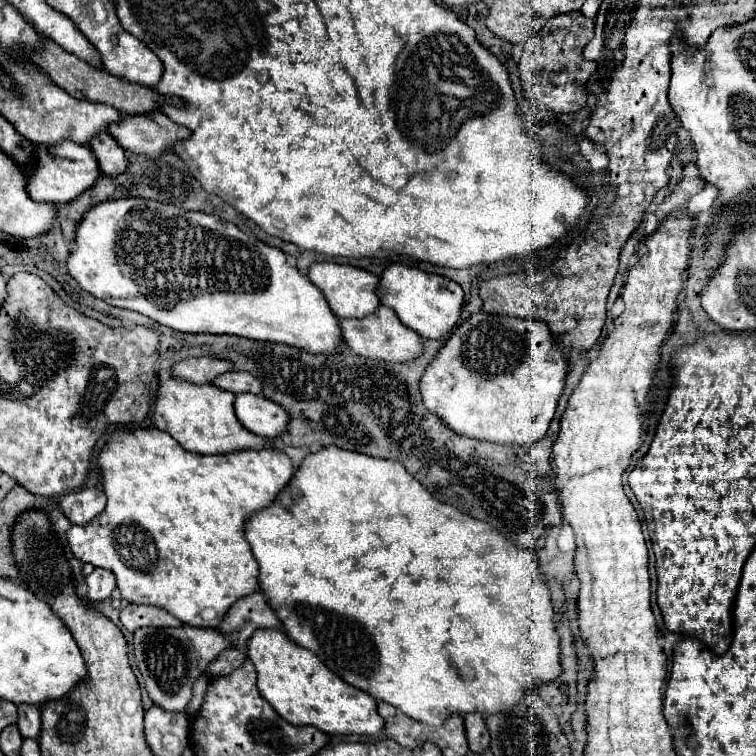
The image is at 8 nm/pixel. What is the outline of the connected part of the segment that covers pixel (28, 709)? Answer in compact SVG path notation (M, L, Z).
M20 703L18 705L18 723L16 725L18 725L22 737L36 739L38 731L40 731L40 707Z

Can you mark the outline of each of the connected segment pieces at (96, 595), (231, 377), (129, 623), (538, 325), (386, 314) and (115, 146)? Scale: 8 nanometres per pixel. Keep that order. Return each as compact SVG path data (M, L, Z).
M96 567L88 577L86 577L86 597L90 601L104 601L112 595L116 589L116 575L110 573L108 569Z
M232 371L232 373L226 373L226 375L218 375L218 379L212 381L214 385L218 385L220 389L226 389L226 391L232 391L232 393L262 393L262 385L260 381L250 375L250 373L240 373L240 371Z
M126 605L120 611L120 621L130 633L134 633L140 627L180 627L182 625L168 611L154 605Z
M476 313L456 327L436 359L426 367L420 379L420 393L426 409L430 409L452 433L498 445L534 445L548 431L566 373L564 355L554 345L554 337L542 321L506 315L496 315L494 321L492 315Z
M382 305L374 315L368 315L364 319L344 319L344 321L340 319L340 327L344 333L346 345L356 355L366 357L366 359L382 359L390 363L410 363L424 353L422 339L414 331L406 329L402 321L398 321L394 311L386 305Z
M110 133L98 135L98 139L94 139L90 149L94 151L94 155L96 155L98 163L100 163L102 173L118 177L118 175L128 171L130 161L128 161L124 149L120 147L120 143Z

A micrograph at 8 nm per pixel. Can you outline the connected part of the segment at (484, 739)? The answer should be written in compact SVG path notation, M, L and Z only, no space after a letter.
M466 713L466 735L468 735L468 745L474 753L482 753L490 745L490 733L484 721L482 713Z

